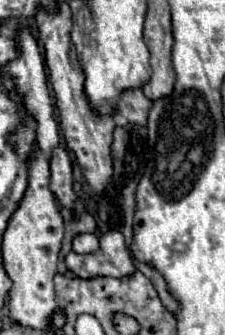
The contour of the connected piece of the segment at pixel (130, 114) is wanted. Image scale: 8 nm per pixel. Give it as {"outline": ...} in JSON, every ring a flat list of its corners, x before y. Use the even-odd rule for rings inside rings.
{"outline":[[130,89,124,91,118,101,120,115,134,125,146,125,148,123,148,111,152,107,152,101,144,97,142,89]]}

